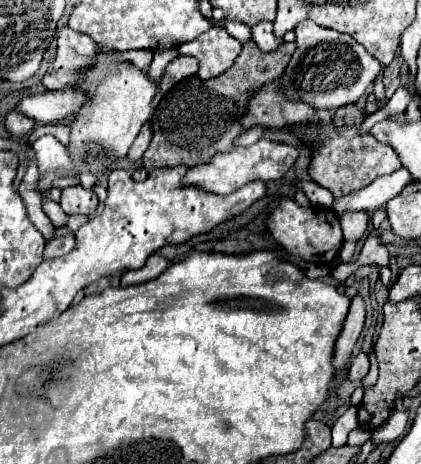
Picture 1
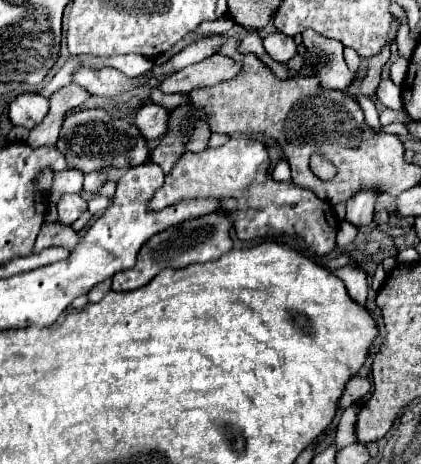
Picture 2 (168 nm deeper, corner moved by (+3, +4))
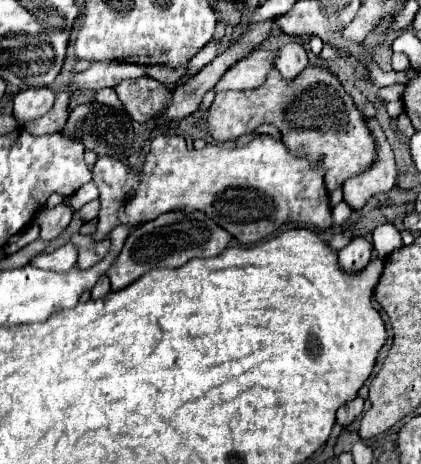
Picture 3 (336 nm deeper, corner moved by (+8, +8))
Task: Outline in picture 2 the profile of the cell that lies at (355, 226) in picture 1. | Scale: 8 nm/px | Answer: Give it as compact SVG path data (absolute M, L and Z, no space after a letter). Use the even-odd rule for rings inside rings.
M359 192L357 196L353 196L353 200L347 202L345 220L357 228L371 224L375 200L377 200L377 192Z

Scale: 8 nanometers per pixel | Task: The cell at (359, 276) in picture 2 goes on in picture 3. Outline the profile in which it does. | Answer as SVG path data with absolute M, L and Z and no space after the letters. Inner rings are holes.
M356 236L346 248L338 252L338 262L346 272L362 270L372 256L372 244L364 236Z

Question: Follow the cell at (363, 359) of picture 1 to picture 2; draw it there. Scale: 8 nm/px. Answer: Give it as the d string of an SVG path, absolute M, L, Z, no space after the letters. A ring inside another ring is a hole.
M353 376L353 378L347 382L345 390L343 390L341 406L347 408L347 406L351 406L353 402L361 400L361 398L369 392L369 388L371 388L371 384L369 384L369 380L367 380L365 376Z

